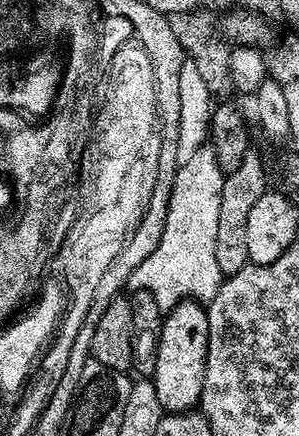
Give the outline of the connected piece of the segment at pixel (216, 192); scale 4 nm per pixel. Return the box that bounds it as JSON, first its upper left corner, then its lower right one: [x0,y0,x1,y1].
[128,144,226,311]

